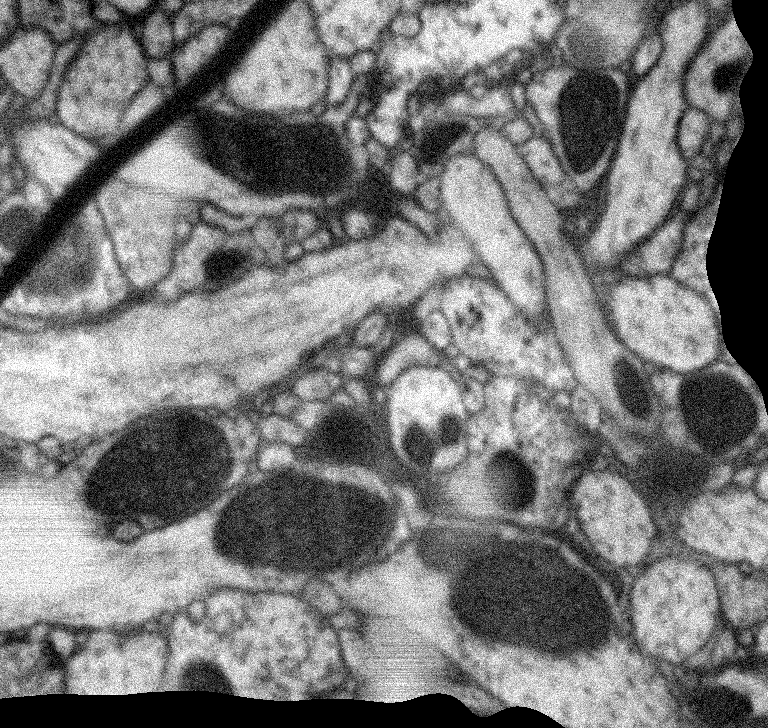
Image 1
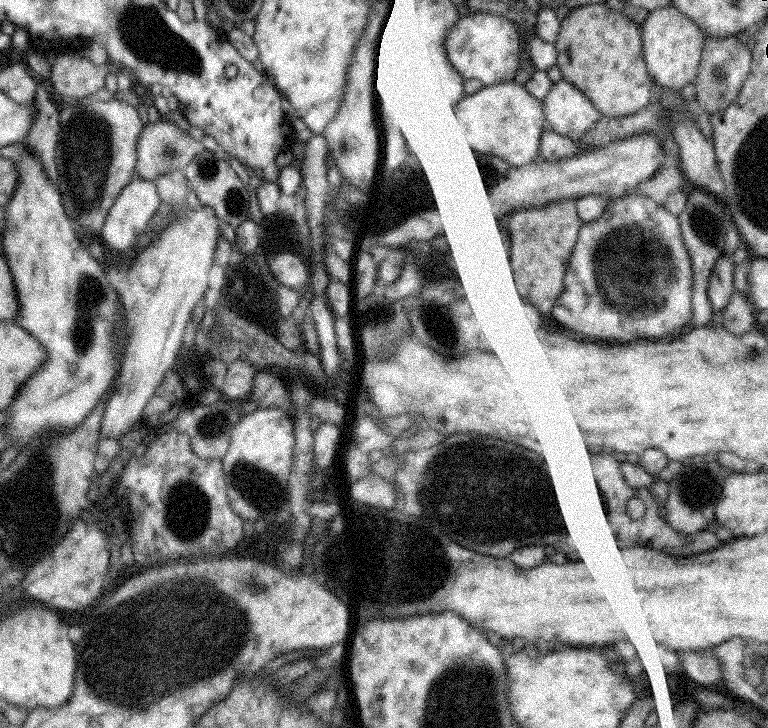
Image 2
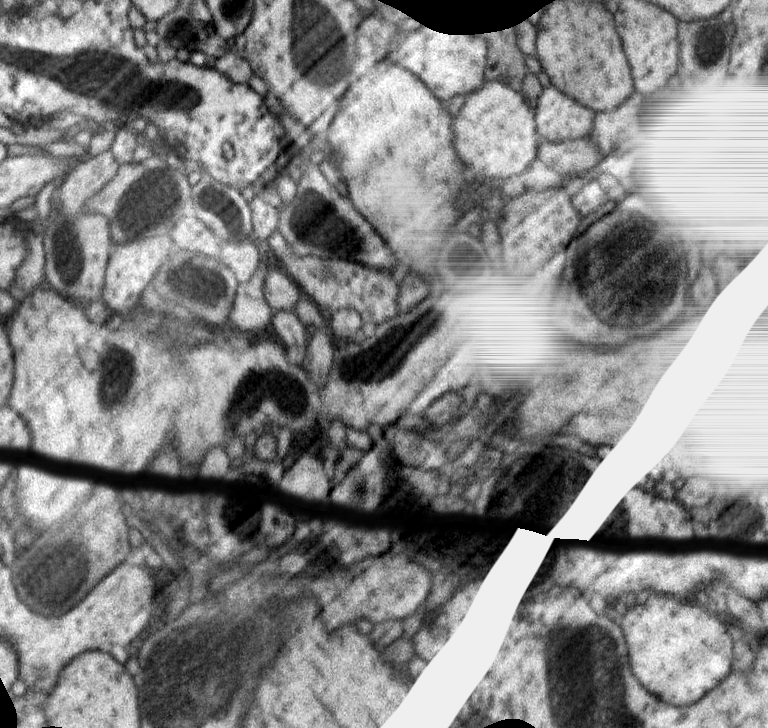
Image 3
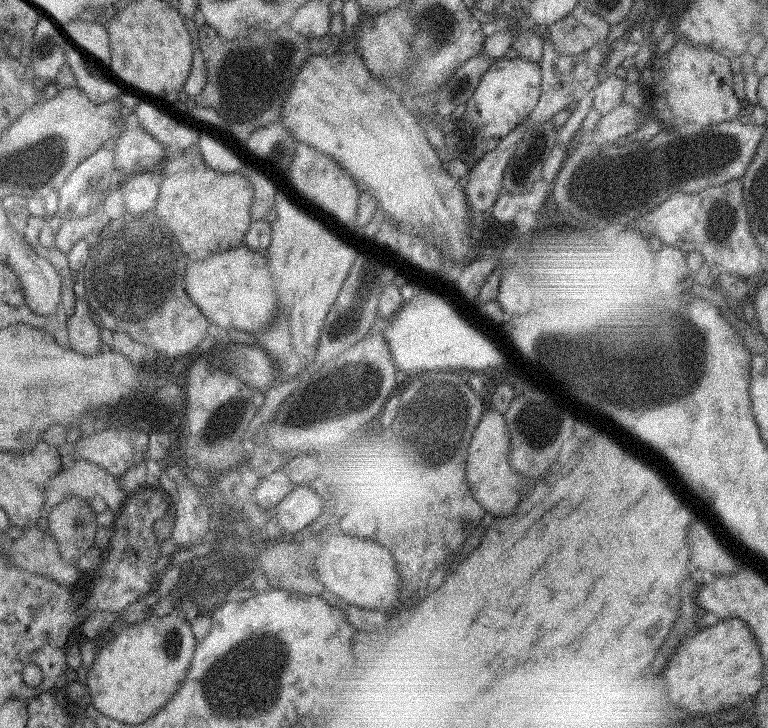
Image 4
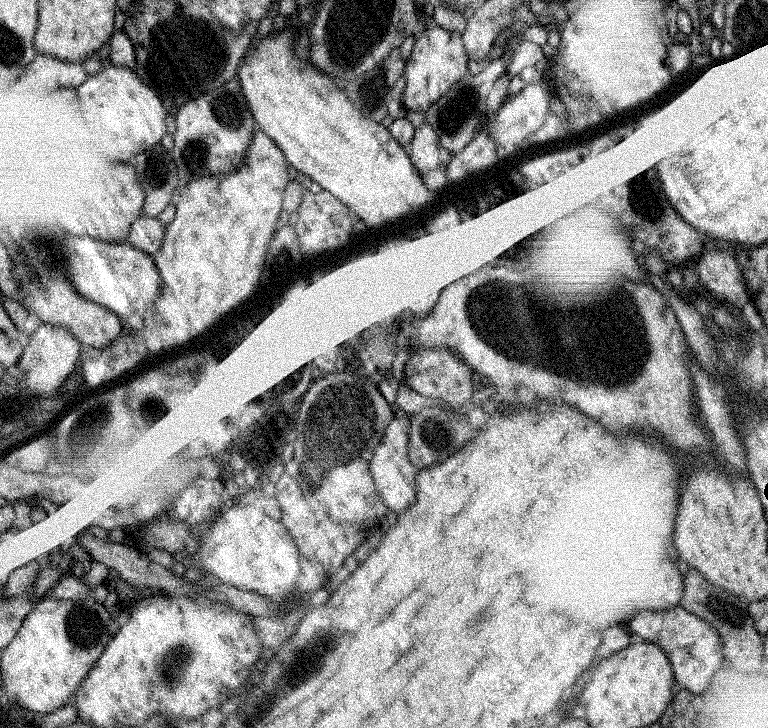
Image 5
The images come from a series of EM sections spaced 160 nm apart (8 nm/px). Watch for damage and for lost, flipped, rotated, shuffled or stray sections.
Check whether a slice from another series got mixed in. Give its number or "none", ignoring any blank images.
none

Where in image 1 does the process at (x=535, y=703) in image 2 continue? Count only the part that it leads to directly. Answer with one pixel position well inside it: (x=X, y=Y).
(x=112, y=679)

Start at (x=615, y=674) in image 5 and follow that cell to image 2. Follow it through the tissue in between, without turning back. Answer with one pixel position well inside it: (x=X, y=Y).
(x=28, y=659)

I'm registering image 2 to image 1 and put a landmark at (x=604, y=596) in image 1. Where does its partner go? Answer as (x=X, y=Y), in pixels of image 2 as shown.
(x=84, y=632)

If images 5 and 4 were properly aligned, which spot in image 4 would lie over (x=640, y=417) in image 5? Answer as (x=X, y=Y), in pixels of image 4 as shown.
(x=680, y=439)

